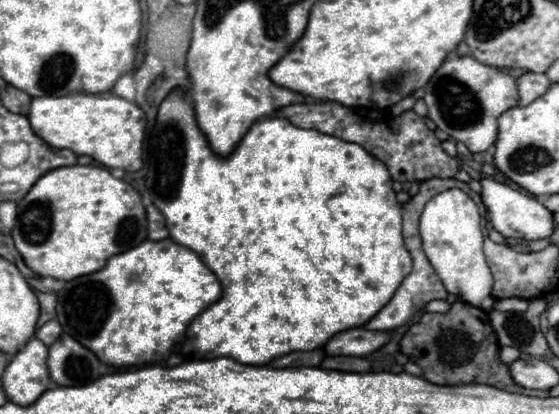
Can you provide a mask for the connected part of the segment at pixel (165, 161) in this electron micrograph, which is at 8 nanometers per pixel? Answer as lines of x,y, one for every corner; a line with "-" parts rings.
174,89
164,103
160,105
156,125
150,133
148,139
148,161
150,161
150,171
148,171
148,191
152,195
154,205
160,209
168,223
170,237
192,249
204,265
218,277
224,293
222,297
212,303
208,309
204,309
196,319
190,323
186,331
186,343
182,347
182,355
186,358
197,360
210,360
218,357
230,357
244,363
244,365
268,365
274,359
288,355
292,351
312,351
324,347
334,335
352,329
352,327
362,327
392,299
396,287
402,283
404,275
412,269
412,257
408,255
408,249
404,247
404,237
402,237
402,215
400,215
400,203
396,201
396,193
392,191
392,179
384,163
380,163
376,157
366,153
360,145
342,141
332,135
318,133
314,129
300,129
288,123
286,119
278,117
266,117
256,121
246,137
238,143
234,153
230,157
218,157
212,153
208,147
208,141
204,133
198,129
196,119
194,119
194,109
192,103
186,101
184,93
180,89

